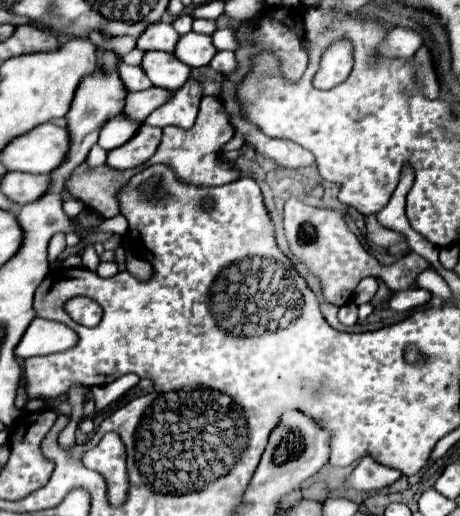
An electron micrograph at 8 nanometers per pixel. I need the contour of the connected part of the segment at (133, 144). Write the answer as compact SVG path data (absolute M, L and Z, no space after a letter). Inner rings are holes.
M144 124L128 144L108 152L106 164L114 170L128 170L128 168L142 166L148 158L154 156L160 138L162 138L162 128Z

